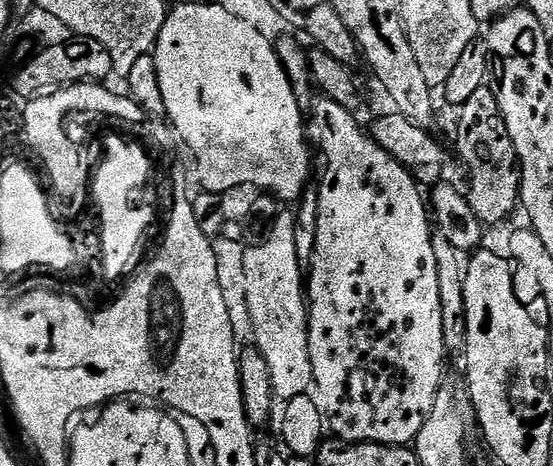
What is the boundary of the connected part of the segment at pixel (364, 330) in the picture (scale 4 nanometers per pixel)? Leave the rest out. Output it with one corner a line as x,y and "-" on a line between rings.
321,96
321,97
320,97
320,98
319,98
319,100
317,100
317,101
316,101
316,102
315,102
315,105
314,105
314,106
313,106
313,107
312,107
312,109
311,109
311,111
310,111
310,115
311,115
311,118
312,118
312,115
313,115
313,117
314,117
314,118
315,118
315,119
316,119
316,123
315,123
315,125
314,125
314,131
313,131
313,130
312,130
312,133
313,133
313,136
314,136
314,141
315,141
315,144
316,144
316,145
317,145
317,146
318,146
318,149
319,149
319,145
318,145
318,144
320,144
320,149
321,149
321,151
322,151
322,152
324,152
324,157
325,157
325,159
326,159
326,160
328,160
328,170
326,170
326,171
325,171
325,173
324,173
324,182
322,182
322,183
321,183
321,185
318,185
318,192
319,192
319,195
320,195
320,198
319,198
319,199
318,199
318,231
317,231
317,232
316,232
316,243
315,243
315,249
314,249
314,255
313,255
313,256
312,256
312,260
311,260
311,262
310,262
310,268
312,268
312,274
311,274
311,273
310,273
310,272
309,272
309,273
308,273
308,274
307,274
307,277
306,277
306,297
307,297
307,300
308,300
308,302
307,302
307,307
308,307
308,346
309,346
309,347
310,347
310,367
311,367
311,368
312,368
312,379
313,379
313,382
314,382
314,389
315,389
315,392
316,392
316,393
317,393
317,394
318,394
318,401
319,401
319,404
320,404
320,405
321,405
321,406
322,406
322,408
323,408
323,410
324,410
324,416
325,416
325,418
326,418
326,425
327,425
327,428
328,428
328,429
329,429
329,430
331,430
331,432
332,432
332,429
333,429
333,431
334,431
334,432
336,432
336,433
333,433
333,434
335,434
335,436
336,436
336,437
337,437
337,438
339,438
339,440
341,440
341,441
343,441
343,442
345,442
345,443
355,443
355,442
358,442
358,441
369,441
369,442
370,442
370,443
378,443
378,444
379,444
379,445
403,445
403,446
405,446
405,447
408,447
408,446
411,446
411,445
412,445
412,444
413,444
413,442
415,442
415,440
416,440
416,436
417,436
417,435
418,435
418,431
422,431
422,427
423,427
423,426
424,426
424,424
425,424
425,423
426,423
426,419
427,419
427,418
428,418
428,416
429,416
429,415
430,415
430,411
431,411
431,410
432,410
432,408
433,408
433,407
434,407
434,403
435,403
435,402
436,402
436,396
437,396
437,395
438,395
438,391
439,391
439,390
440,390
440,387
441,387
441,384
442,384
442,382
443,382
443,381
444,381
444,380
445,380
445,377
446,377
446,374
444,374
444,360
446,360
446,354
445,354
445,351
444,351
444,340
443,340
443,339
442,339
442,303
441,303
441,302
440,302
440,300
439,300
439,299
438,299
438,263
437,263
437,262
436,262
436,260
435,260
435,259
434,259
434,247
433,247
433,246
432,246
432,234
433,234
433,232
434,232
434,225
433,225
433,222
432,222
432,221
431,221
431,220
430,220
430,209
429,209
429,206
428,206
428,205
427,205
427,204
426,204
426,197
425,197
425,194
424,194
424,197
423,197
423,195
422,195
422,194
420,194
420,192
422,192
422,189
421,189
421,186
420,186
420,185
419,185
419,184
418,184
418,182
417,182
417,180
416,180
416,178
415,178
415,177
413,177
413,176
412,176
412,173
411,173
411,171
410,171
410,170
409,170
409,169
407,169
407,168
406,168
406,167
402,167
402,163
398,163
398,162
397,162
397,161
395,161
395,160
394,160
394,158
392,158
392,157
391,157
391,156
390,156
390,154
389,154
389,153
388,153
388,152
387,152
387,151
386,151
386,150
384,150
384,148
382,148
382,146
381,146
381,145
380,145
380,144
379,144
379,143
378,143
378,142
377,142
377,141
375,141
375,139
374,139
374,138
372,138
372,135
371,135
371,132
368,132
368,131
366,131
366,129
365,129
365,126
364,126
364,129
363,129
363,127
362,127
362,126
360,126
360,125
359,125
359,123
358,123
358,122
356,122
356,117
355,117
355,116
356,116
356,115
357,115
357,114
356,114
356,113
355,113
355,112
353,112
353,110
351,110
351,109
347,109
347,108
346,108
346,107
342,107
342,106
341,106
341,105
339,105
339,104
338,104
338,103
334,103
334,99
330,99
330,98
329,98
329,97
326,97
326,96

